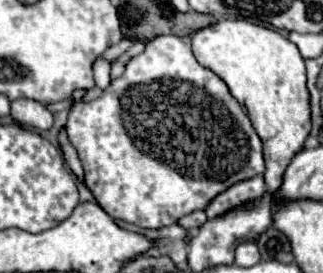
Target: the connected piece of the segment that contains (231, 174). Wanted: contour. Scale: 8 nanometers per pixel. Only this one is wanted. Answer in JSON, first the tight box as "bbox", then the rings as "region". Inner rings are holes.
{"bbox":[67,35,265,229],"region":[[[163,35],[163,37],[155,37],[155,39],[147,41],[145,43],[145,51],[141,55],[133,57],[127,63],[123,75],[119,79],[111,81],[111,85],[103,91],[101,97],[93,99],[89,103],[77,101],[73,105],[73,109],[71,109],[71,113],[69,113],[69,119],[67,119],[67,137],[69,137],[69,143],[77,149],[77,155],[81,159],[81,163],[83,163],[85,185],[93,193],[93,197],[101,205],[101,209],[105,209],[113,219],[119,219],[119,221],[125,221],[125,223],[135,223],[135,225],[149,227],[149,229],[159,229],[159,227],[165,227],[165,225],[173,225],[181,217],[193,213],[197,209],[207,209],[211,205],[211,201],[219,193],[227,191],[229,187],[233,187],[239,181],[253,179],[253,177],[257,177],[257,175],[261,175],[265,171],[263,145],[261,145],[261,139],[259,139],[259,135],[255,133],[255,129],[251,125],[251,119],[241,109],[241,105],[231,97],[225,81],[221,81],[209,69],[201,67],[197,63],[193,51],[191,51],[191,45],[185,43],[177,35]]]}

